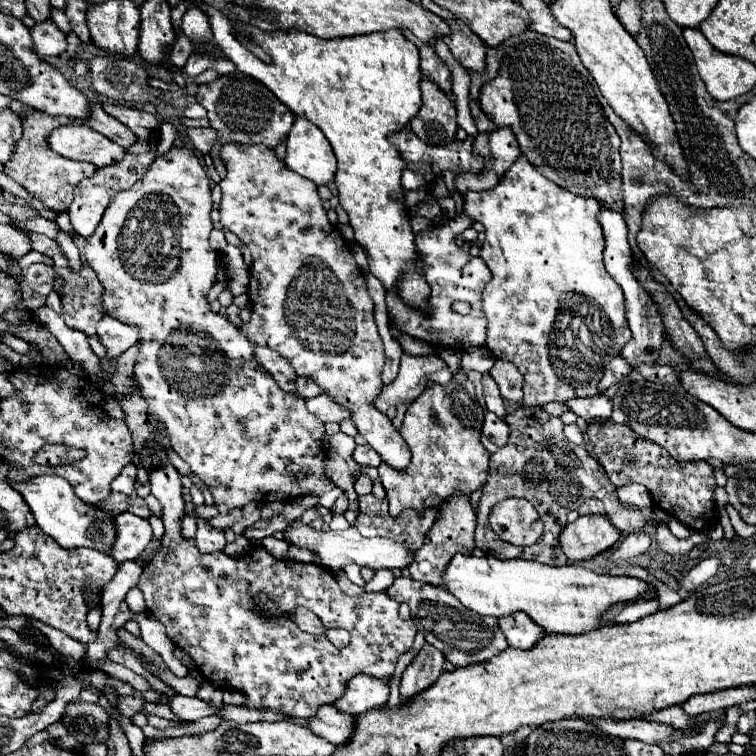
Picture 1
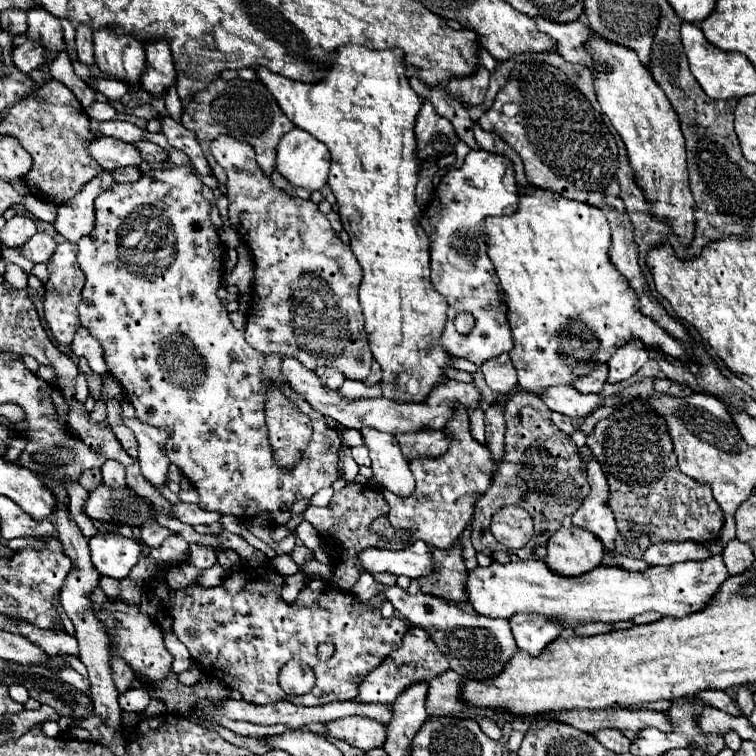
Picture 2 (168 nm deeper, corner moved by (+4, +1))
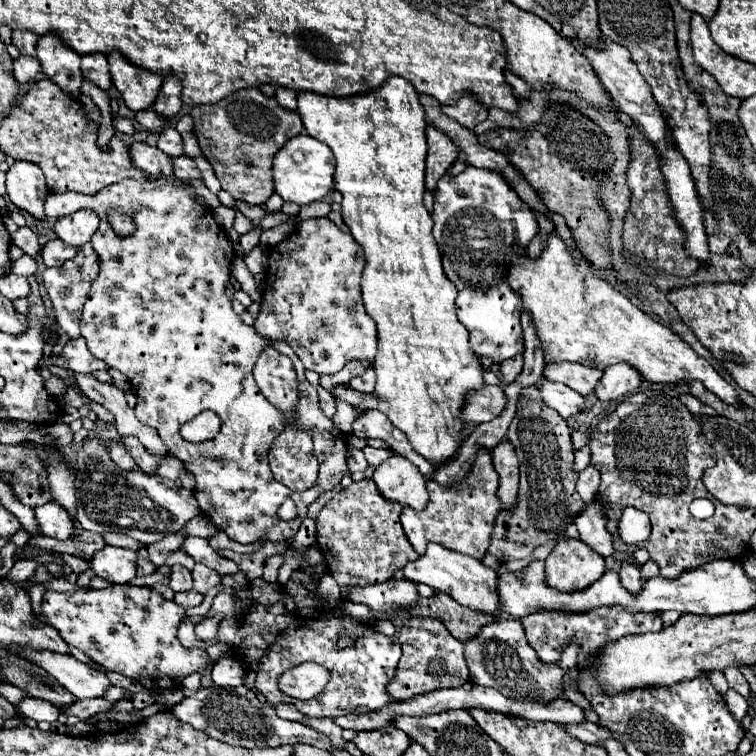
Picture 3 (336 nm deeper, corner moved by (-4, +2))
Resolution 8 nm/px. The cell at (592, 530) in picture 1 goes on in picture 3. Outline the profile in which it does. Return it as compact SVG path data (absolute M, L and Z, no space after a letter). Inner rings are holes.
M562 539L546 557L548 587L574 593L590 587L604 575L604 559L580 539Z

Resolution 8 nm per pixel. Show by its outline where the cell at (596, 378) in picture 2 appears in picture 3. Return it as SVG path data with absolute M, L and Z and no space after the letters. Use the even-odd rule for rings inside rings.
M546 363L544 365L544 379L558 381L568 385L570 389L578 391L582 397L592 395L596 381L600 381L600 369L588 369L580 363Z

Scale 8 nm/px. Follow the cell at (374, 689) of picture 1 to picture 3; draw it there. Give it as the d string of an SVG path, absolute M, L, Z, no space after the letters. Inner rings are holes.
M410 617L398 631L402 656L395 677L388 685L388 695L396 701L412 699L436 689L458 687L470 681L468 667L464 661L464 645L456 641L448 629L434 617Z

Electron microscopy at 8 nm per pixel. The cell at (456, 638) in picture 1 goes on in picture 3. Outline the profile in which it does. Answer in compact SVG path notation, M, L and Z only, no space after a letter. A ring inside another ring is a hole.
M500 619L486 625L478 637L474 637L464 645L464 655L470 669L470 679L474 683L498 689L504 697L538 703L540 701L550 703L564 697L562 693L564 671L558 665L540 661L540 657L528 645L522 623L518 619Z

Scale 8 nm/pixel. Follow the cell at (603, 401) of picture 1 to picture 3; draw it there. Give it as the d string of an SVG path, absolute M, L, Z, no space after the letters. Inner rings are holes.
M542 381L540 385L542 391L542 399L548 407L556 409L564 419L568 419L570 415L576 415L578 411L584 409L584 397L578 395L576 391L568 389L562 383L552 383L552 381Z

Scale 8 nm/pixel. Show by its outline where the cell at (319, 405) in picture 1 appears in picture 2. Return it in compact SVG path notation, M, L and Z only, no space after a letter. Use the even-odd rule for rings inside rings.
M346 380L340 388L338 388L338 394L344 398L344 400L362 400L362 398L382 398L382 384L372 384L372 386L366 386L364 382L352 382L352 380Z

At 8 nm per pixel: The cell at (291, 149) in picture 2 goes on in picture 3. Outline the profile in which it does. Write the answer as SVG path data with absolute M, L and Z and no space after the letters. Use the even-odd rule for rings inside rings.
M310 135L292 137L274 157L274 191L282 197L282 201L292 201L296 205L320 201L334 189L334 167L334 155L328 145Z

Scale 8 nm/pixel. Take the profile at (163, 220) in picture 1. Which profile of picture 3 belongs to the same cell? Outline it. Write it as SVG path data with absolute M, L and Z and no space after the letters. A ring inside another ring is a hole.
M124 179L116 185L110 185L108 189L102 189L96 197L84 197L80 193L60 193L60 195L50 193L46 199L48 217L58 219L62 215L70 215L80 209L92 209L100 217L100 227L92 235L92 245L100 257L100 273L92 283L92 289L88 293L82 311L82 323L80 323L82 337L86 339L90 353L96 359L106 361L112 369L122 371L130 379L134 391L138 391L136 417L146 425L154 427L162 443L168 447L168 453L178 457L186 469L194 475L196 481L194 497L200 505L200 511L220 531L224 531L232 541L238 543L258 543L258 541L282 543L292 539L298 533L302 519L308 515L310 503L316 497L320 497L324 491L330 491L340 483L342 473L348 469L346 465L348 445L342 439L344 435L334 427L332 419L328 419L322 413L318 405L316 387L312 387L306 381L302 361L292 353L288 345L284 345L284 341L276 343L278 351L288 355L294 361L298 383L302 385L298 387L298 405L292 413L292 419L286 419L282 411L278 411L272 403L268 403L266 397L260 393L258 385L254 383L252 367L256 363L256 355L260 355L260 351L268 345L268 339L258 335L254 327L244 325L240 315L232 311L232 303L226 295L226 285L230 281L234 247L226 231L220 229L212 213L194 199L192 187L154 185L150 181L140 183L134 179ZM108 209L130 215L138 225L136 235L124 239L118 237L106 219ZM206 409L216 411L218 417L222 419L220 433L212 441L204 441L204 443L184 441L178 433L180 425L184 421L194 419L198 413ZM286 423L292 423L294 427L314 437L320 475L318 475L318 483L304 493L290 491L284 485L276 483L268 465L268 451L272 447L272 441L284 431ZM286 497L290 497L298 509L292 521L284 521L276 515L278 507L284 503Z

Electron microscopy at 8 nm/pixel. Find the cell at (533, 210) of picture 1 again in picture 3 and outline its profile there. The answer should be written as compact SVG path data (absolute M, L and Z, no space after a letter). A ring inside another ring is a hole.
M556 233L548 237L546 249L536 261L516 247L508 283L522 295L524 309L530 311L534 319L546 363L572 361L596 369L606 369L614 363L628 363L648 383L676 385L702 381L704 387L724 403L734 407L742 405L736 389L726 383L706 359L698 357L686 341L640 311L610 283L596 277L586 257L576 261L570 255L570 245Z

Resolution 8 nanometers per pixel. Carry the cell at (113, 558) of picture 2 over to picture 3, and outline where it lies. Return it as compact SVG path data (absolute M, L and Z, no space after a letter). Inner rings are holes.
M106 545L94 553L92 571L110 583L130 583L136 577L136 553L132 549Z

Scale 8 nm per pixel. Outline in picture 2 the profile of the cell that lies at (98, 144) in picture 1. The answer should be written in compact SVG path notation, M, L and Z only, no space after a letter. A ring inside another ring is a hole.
M106 136L88 140L88 154L106 170L116 170L120 166L138 166L142 162L140 152L132 144Z

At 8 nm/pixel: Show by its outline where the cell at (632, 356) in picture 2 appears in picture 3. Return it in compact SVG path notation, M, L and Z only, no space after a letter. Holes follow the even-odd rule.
M616 363L604 369L604 375L598 381L594 395L598 401L616 401L624 395L634 393L640 383L640 375L630 365Z

